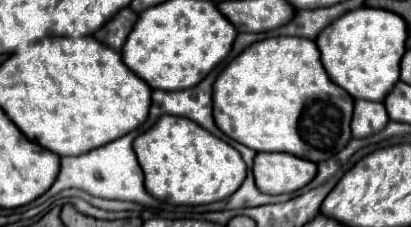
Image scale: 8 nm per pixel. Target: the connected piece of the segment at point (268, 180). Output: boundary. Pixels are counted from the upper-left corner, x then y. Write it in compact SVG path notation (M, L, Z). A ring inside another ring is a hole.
M257 153L253 175L263 193L293 193L313 181L317 175L317 163L289 153Z

